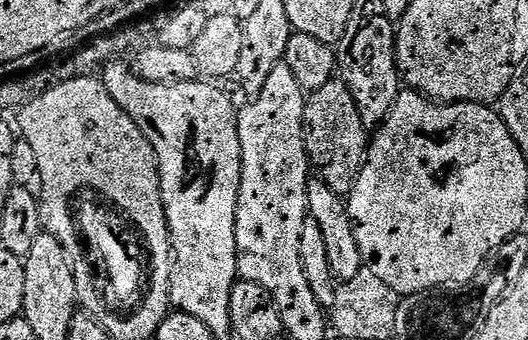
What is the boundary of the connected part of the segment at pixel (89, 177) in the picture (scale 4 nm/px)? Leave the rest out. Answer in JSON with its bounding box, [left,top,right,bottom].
[20,76,170,267]

